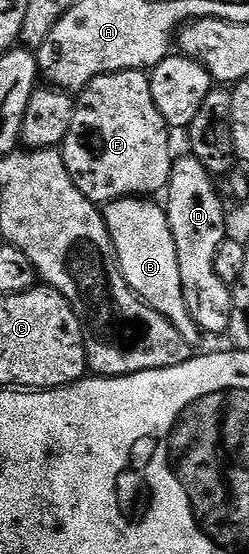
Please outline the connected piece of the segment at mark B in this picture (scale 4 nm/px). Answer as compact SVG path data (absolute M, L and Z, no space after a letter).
M136 196L108 202L102 207L102 212L105 224L109 228L115 257L119 259L119 271L125 276L129 288L133 288L133 292L142 302L161 312L161 316L165 316L165 320L169 320L173 328L177 328L177 332L185 336L185 340L191 347L198 347L201 331L199 325L193 320L193 316L189 316L189 308L185 304L185 292L181 288L181 268L177 264L177 244L173 244L173 232L169 228L166 209L160 203L158 206L155 200Z

